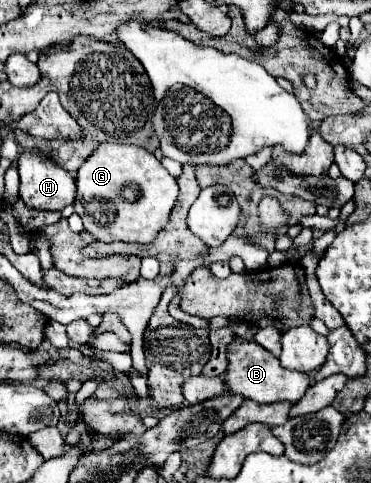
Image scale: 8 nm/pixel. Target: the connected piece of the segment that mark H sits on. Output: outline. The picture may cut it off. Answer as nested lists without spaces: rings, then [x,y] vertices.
[[[23,152],[17,158],[17,168],[21,176],[21,186],[19,186],[19,198],[27,204],[27,208],[33,210],[63,210],[65,206],[73,204],[75,200],[75,178],[55,166],[47,156],[37,154],[37,152]]]

